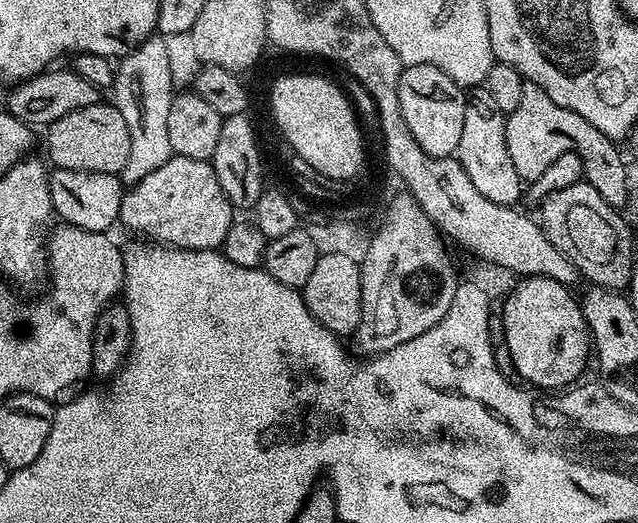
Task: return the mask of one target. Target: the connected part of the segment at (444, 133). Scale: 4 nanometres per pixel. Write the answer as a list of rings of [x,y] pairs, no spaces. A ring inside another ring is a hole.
[[[411,64],[400,74],[400,110],[412,138],[420,142],[420,150],[433,156],[454,156],[460,146],[460,134],[464,131],[464,110],[467,93],[444,70],[436,70],[431,64]]]

